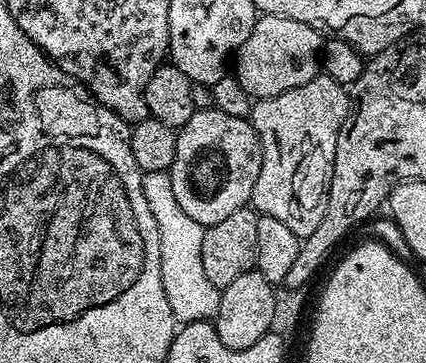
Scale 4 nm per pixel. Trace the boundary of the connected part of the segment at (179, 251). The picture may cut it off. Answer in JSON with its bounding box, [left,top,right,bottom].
[141,170,221,325]

